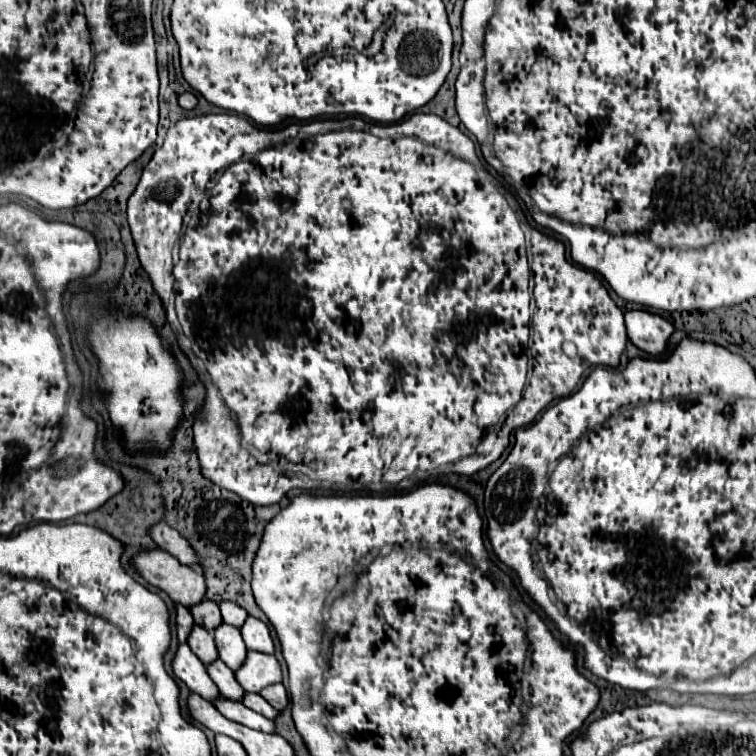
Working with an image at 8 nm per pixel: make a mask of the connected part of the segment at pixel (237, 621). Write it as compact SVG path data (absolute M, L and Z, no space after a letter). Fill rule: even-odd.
M223 601L219 607L221 607L223 623L233 625L233 627L237 627L237 629L239 629L239 627L245 623L245 619L249 617L247 611L243 611L239 605L235 605L235 603L231 603L231 601Z

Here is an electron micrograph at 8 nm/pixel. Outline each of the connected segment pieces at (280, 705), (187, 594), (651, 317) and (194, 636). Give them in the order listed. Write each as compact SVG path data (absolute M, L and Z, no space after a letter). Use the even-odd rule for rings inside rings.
M281 683L277 685L269 685L261 691L261 697L265 697L277 711L283 711L287 705L289 705L289 699L287 699L287 691Z
M163 549L137 555L133 565L151 585L165 591L183 607L193 607L205 599L205 579L195 569L181 565Z
M641 309L627 311L625 325L629 341L651 355L661 355L667 347L669 335L675 331L673 325L667 323L663 317Z
M199 625L193 627L187 643L189 643L191 651L193 651L205 665L211 665L215 659L219 659L219 653L217 653L217 647L215 647L215 641L213 641L211 633L209 633L209 631L203 631Z

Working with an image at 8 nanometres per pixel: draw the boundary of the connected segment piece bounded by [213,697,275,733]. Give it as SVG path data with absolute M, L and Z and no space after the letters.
M219 697L213 705L221 711L221 715L225 715L227 719L231 719L235 723L241 723L249 729L257 729L257 731L263 731L263 733L275 733L275 723L271 719L247 709L243 703Z

